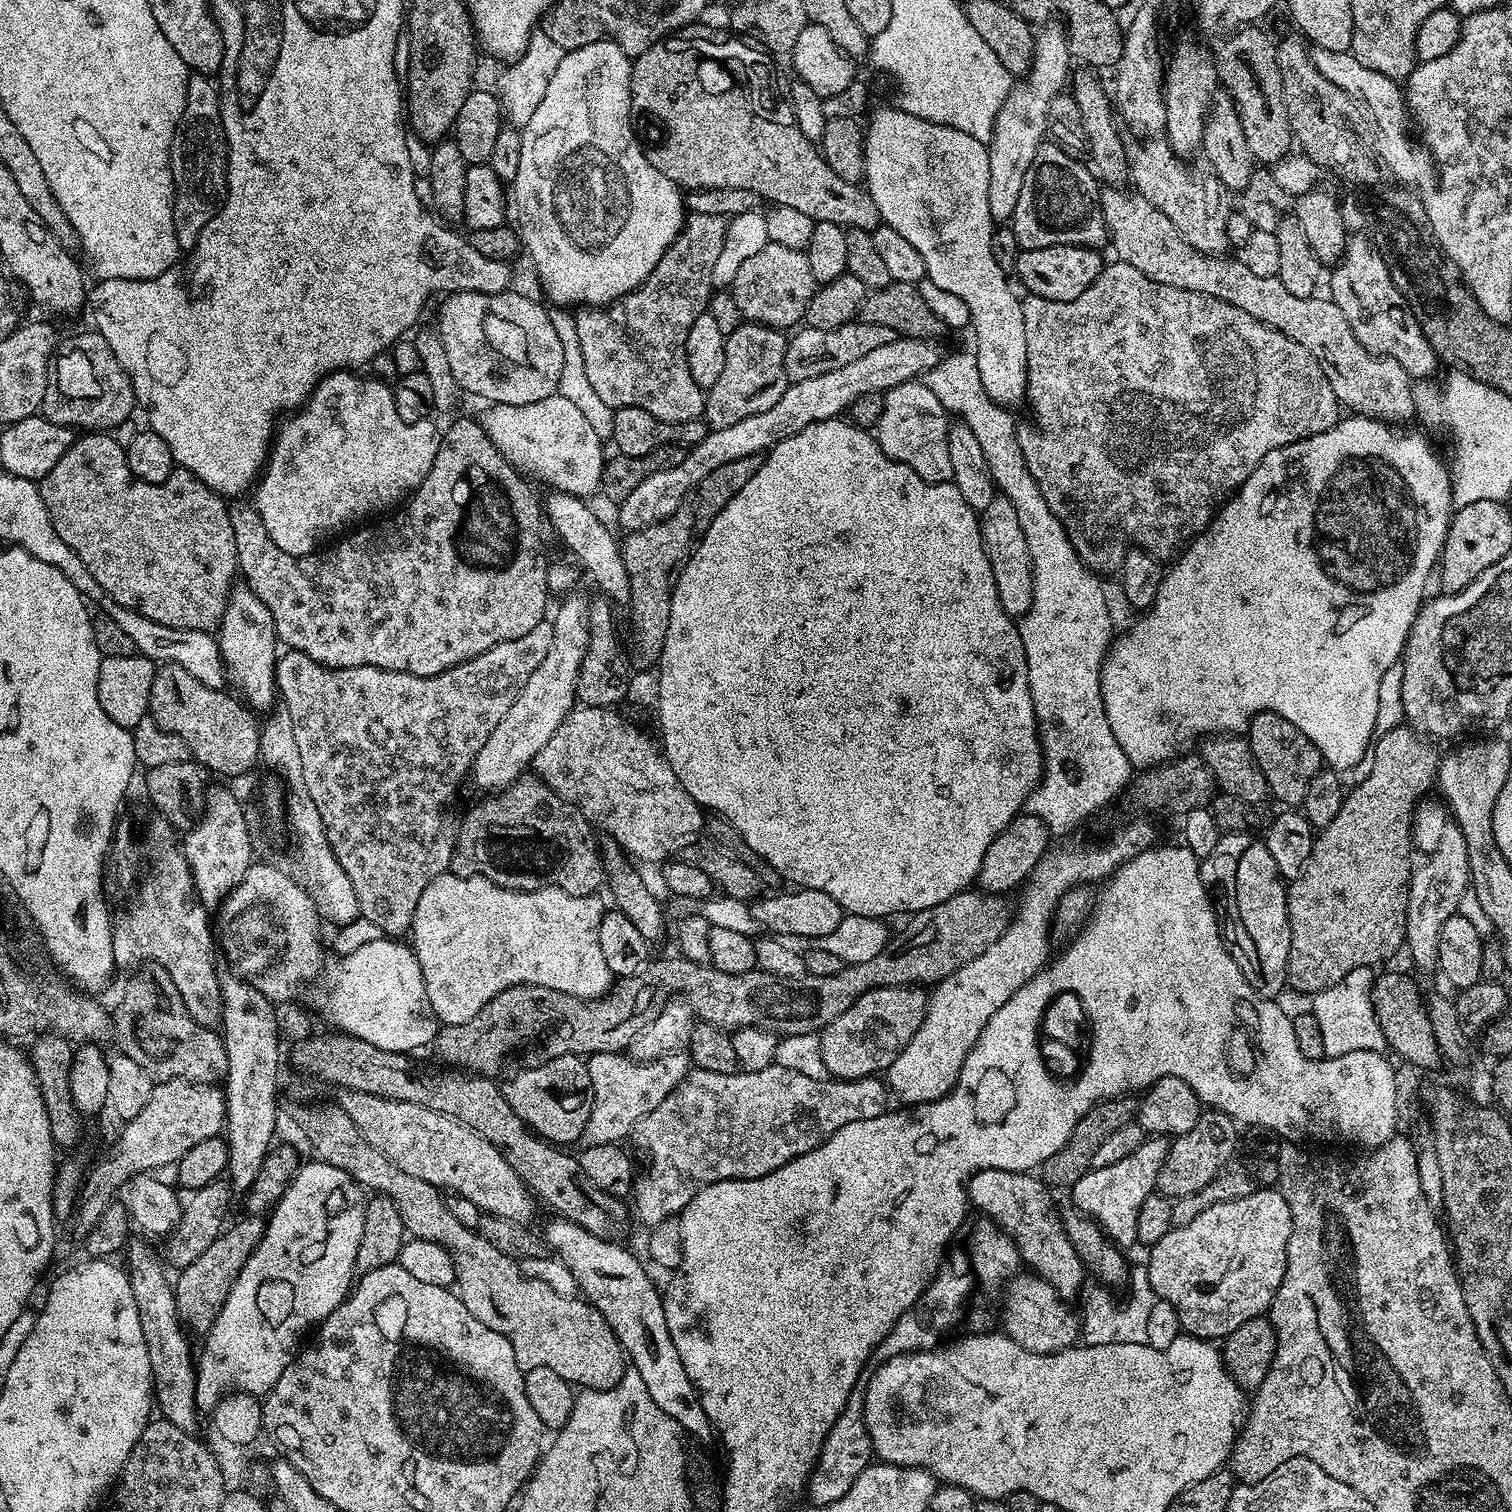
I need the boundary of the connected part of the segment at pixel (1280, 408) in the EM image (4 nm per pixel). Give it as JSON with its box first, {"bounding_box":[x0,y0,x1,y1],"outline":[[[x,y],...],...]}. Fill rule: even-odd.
{"bounding_box":[1019,263,1341,562],"outline":[[[1105,263],[1095,282],[1070,302],[1033,295],[1027,299],[1023,301],[1028,363],[1026,404],[1032,407],[1032,416],[1037,425],[1019,425],[1020,449],[1030,474],[1034,474],[1034,482],[1038,482],[1038,490],[1042,490],[1042,498],[1046,498],[1046,506],[1050,506],[1053,514],[1060,519],[1070,542],[1085,562],[1092,562],[1096,556],[1095,548],[1111,538],[1112,528],[1129,536],[1135,547],[1143,548],[1157,558],[1165,558],[1172,551],[1175,553],[1183,549],[1207,528],[1214,510],[1219,509],[1225,497],[1235,493],[1246,482],[1246,478],[1250,478],[1252,471],[1259,466],[1262,458],[1266,458],[1266,454],[1270,454],[1270,450],[1278,450],[1314,434],[1322,434],[1327,428],[1333,428],[1341,415],[1341,405],[1328,387],[1320,362],[1312,357],[1306,346],[1246,314],[1246,310],[1230,306],[1230,302],[1198,294],[1194,290],[1182,290],[1178,286],[1154,282],[1146,278],[1142,270],[1134,270],[1134,266],[1129,264]]]}

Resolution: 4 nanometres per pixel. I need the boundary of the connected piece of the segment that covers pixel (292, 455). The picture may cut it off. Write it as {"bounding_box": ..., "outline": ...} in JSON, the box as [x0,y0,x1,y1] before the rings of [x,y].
{"bounding_box":[254,370,441,556],"outline":[[[356,370],[329,372],[299,411],[289,415],[274,433],[268,462],[254,488],[254,507],[274,546],[278,546],[278,550],[286,550],[286,554],[291,556],[313,555],[321,547],[320,540],[337,535],[336,528],[347,529],[360,522],[355,520],[371,512],[399,505],[415,492],[434,466],[441,433],[438,428],[436,432],[433,421],[427,419],[417,424],[402,422],[394,406],[392,388],[380,380],[371,380],[360,374]]]}

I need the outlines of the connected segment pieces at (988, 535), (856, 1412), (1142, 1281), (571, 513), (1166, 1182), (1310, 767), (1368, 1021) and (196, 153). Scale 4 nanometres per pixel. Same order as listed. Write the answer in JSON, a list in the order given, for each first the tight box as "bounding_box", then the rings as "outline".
[{"bounding_box":[979,495,1032,618],"outline":[[[997,495],[979,513],[980,533],[986,550],[986,558],[990,562],[990,570],[994,570],[994,586],[998,586],[998,598],[1002,602],[1002,610],[1013,618],[1027,614],[1032,601],[1032,563],[1030,550],[1026,550],[1026,537],[1022,534],[1022,526],[1018,523],[1018,514],[1014,506],[1002,495]]]},{"bounding_box":[807,1386,873,1505],"outline":[[[857,1386],[853,1388],[838,1422],[828,1431],[828,1437],[808,1481],[807,1499],[812,1499],[810,1501],[813,1505],[836,1502],[850,1490],[873,1460],[872,1439],[864,1425],[864,1388]]]},{"bounding_box":[1081,1265,1157,1346],"outline":[[[1136,1265],[1129,1271],[1128,1292],[1126,1298],[1120,1302],[1114,1299],[1113,1292],[1106,1286],[1089,1287],[1082,1296],[1084,1310],[1081,1317],[1081,1341],[1083,1345],[1104,1346],[1133,1343],[1144,1344],[1147,1340],[1148,1317],[1157,1302],[1156,1292],[1150,1286],[1149,1272],[1145,1265]]]},{"bounding_box":[542,490,630,606],"outline":[[[557,490],[549,491],[548,501],[542,504],[542,512],[552,523],[557,534],[570,551],[576,555],[575,563],[581,569],[585,568],[596,579],[596,584],[601,588],[603,595],[613,605],[627,606],[630,602],[630,576],[626,574],[624,556],[618,540],[612,537],[612,532],[592,513],[591,503],[585,502],[581,497],[571,496],[568,492]]]},{"bounding_box":[1156,1111,1238,1198],"outline":[[[1201,1111],[1198,1122],[1194,1122],[1194,1127],[1169,1143],[1166,1162],[1162,1162],[1162,1170],[1156,1179],[1156,1187],[1160,1195],[1181,1198],[1193,1195],[1207,1186],[1228,1164],[1227,1160],[1235,1154],[1236,1131],[1238,1131],[1236,1121],[1224,1112]]]},{"bounding_box":[1246,712,1322,806],"outline":[[[1260,712],[1253,718],[1248,723],[1246,739],[1262,774],[1266,774],[1271,797],[1280,800],[1284,806],[1301,805],[1310,780],[1322,769],[1318,746],[1314,746],[1314,742],[1310,742],[1310,738],[1306,738],[1306,734],[1302,734],[1294,722],[1286,722],[1286,718],[1277,712]]]},{"bounding_box":[1310,968,1385,1057],"outline":[[[1372,968],[1350,970],[1350,974],[1342,978],[1342,982],[1334,982],[1334,986],[1315,993],[1311,997],[1310,1011],[1318,1018],[1318,1026],[1322,1029],[1322,1046],[1325,1057],[1350,1054],[1354,1050],[1385,1051],[1382,1026],[1378,1026],[1376,1011],[1372,1005],[1373,983]]]},{"bounding_box":[170,74,228,250],"outline":[[[192,74],[186,86],[186,106],[176,127],[170,150],[172,181],[176,187],[174,226],[181,250],[190,250],[198,242],[198,234],[218,214],[228,194],[228,139],[222,126],[220,90],[208,74]]]}]

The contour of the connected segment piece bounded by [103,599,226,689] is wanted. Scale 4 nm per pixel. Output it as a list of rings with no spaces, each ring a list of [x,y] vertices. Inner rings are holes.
[[[105,599],[103,603],[103,611],[110,618],[114,618],[114,622],[118,622],[118,626],[122,626],[125,634],[133,640],[139,655],[146,656],[153,662],[163,662],[165,665],[176,664],[178,667],[188,670],[194,678],[198,678],[199,682],[208,687],[214,689],[225,687],[226,669],[220,653],[220,641],[212,632],[162,626],[162,622],[154,622],[134,610],[115,604],[113,600]]]

